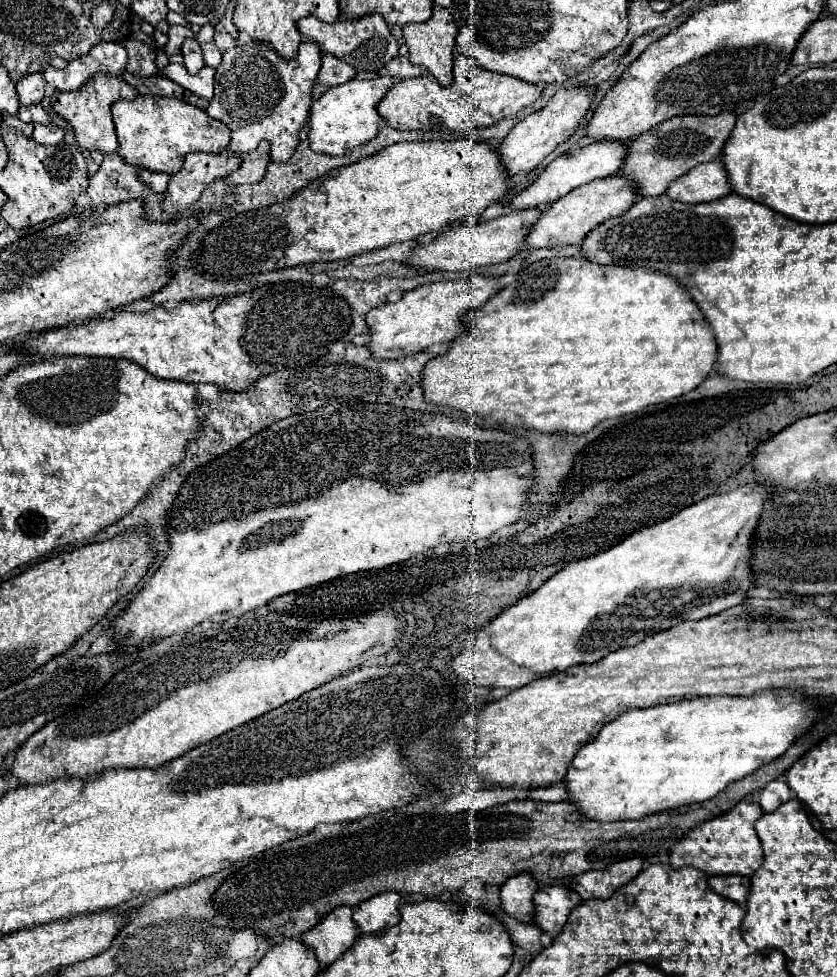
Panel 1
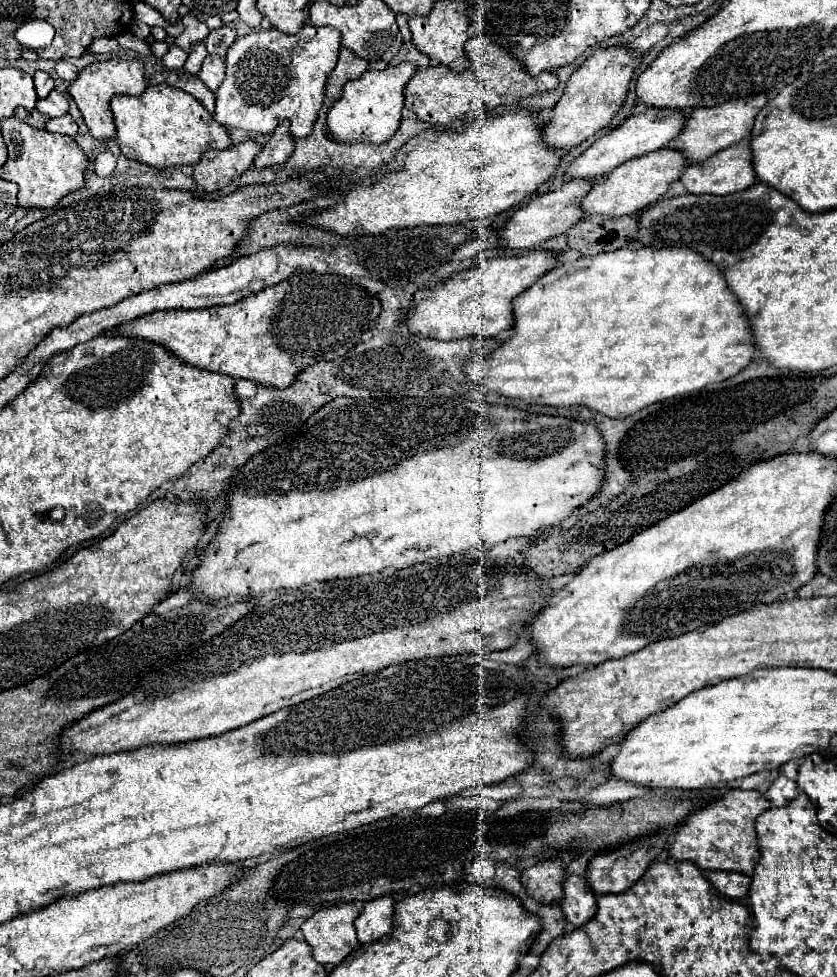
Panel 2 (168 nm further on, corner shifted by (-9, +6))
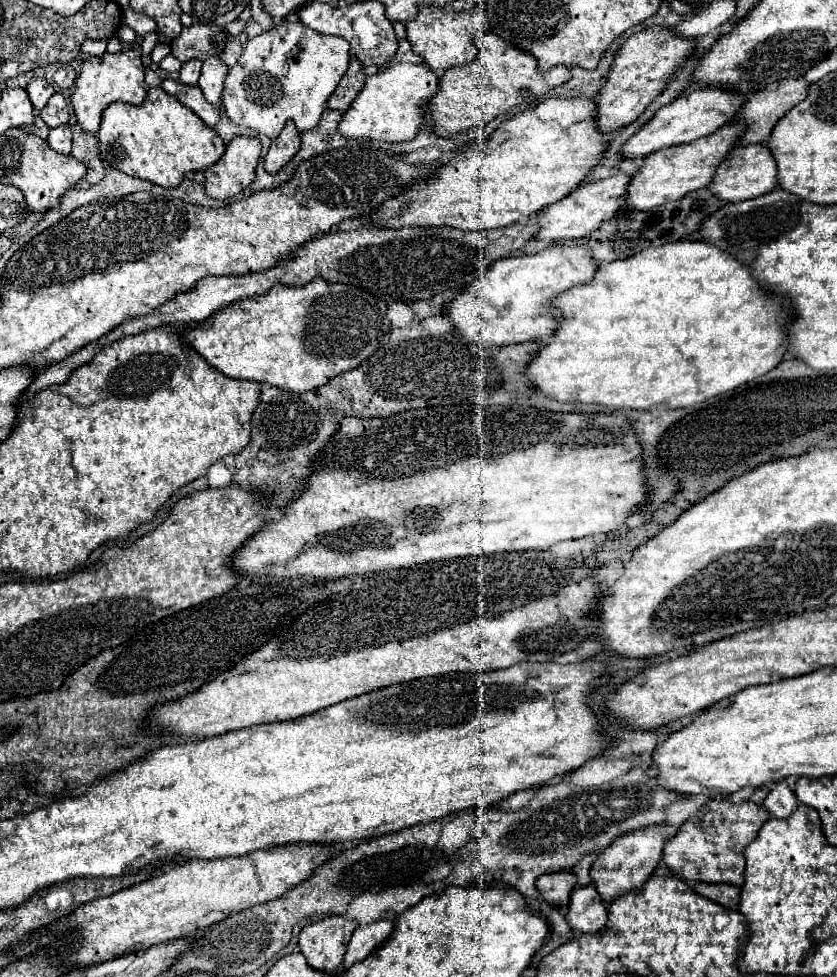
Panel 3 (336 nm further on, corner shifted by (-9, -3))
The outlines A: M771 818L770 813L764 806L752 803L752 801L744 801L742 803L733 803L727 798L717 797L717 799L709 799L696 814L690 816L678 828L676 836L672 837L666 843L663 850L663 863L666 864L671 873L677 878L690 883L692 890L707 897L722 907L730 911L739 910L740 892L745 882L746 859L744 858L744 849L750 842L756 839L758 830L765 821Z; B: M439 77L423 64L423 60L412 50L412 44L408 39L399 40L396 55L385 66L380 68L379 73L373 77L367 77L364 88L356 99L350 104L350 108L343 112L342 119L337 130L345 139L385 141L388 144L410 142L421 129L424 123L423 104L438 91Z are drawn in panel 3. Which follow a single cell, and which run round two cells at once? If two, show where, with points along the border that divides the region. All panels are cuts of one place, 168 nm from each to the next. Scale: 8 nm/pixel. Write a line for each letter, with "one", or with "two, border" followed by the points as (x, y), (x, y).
A: two, border (690, 883), (692, 881), (727, 882), (735, 884), (740, 888)
B: two, border (422, 64), (397, 62), (387, 68), (380, 69)

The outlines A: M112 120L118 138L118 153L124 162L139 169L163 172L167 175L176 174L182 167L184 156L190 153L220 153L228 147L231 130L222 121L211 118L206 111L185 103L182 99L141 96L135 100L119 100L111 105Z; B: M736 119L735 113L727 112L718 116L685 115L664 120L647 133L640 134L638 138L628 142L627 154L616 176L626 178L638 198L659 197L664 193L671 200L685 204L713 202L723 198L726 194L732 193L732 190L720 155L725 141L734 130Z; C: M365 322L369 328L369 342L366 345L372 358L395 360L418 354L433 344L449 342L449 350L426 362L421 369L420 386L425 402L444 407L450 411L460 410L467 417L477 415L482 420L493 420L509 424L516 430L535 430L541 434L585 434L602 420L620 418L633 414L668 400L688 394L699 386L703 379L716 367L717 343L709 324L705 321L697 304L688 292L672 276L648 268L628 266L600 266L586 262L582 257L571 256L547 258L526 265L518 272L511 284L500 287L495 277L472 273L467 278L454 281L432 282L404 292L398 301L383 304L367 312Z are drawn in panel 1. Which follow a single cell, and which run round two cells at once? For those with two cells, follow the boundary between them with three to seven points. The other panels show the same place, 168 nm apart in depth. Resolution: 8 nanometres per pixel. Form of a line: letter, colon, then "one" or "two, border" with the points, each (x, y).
A: one
B: two, border (719, 157), (695, 165), (677, 177), (664, 192)
C: two, border (500, 287), (482, 305), (468, 311), (461, 318), (463, 330), (449, 342)

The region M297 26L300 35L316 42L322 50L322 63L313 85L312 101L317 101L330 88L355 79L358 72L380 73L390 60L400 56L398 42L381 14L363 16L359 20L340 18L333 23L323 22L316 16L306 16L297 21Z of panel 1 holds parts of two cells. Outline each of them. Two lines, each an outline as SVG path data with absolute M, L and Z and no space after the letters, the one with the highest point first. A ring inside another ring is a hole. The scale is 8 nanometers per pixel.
M381 14L363 16L359 20L340 18L333 23L323 22L316 16L306 16L297 21L297 26L300 35L311 42L316 42L321 47L322 53L333 54L335 58L347 62L357 72L380 73L390 60L400 56L398 42Z
M322 53L321 61L321 68L312 89L312 101L317 101L330 88L355 79L358 73L355 68L335 58L333 54Z

